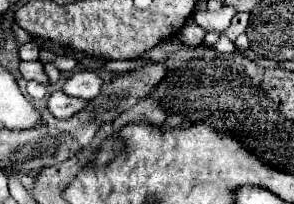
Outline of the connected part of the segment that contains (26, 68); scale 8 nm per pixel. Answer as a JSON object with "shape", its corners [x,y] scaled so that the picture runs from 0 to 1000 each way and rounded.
{"shape":[[[71,299],[65,348],[71,348],[71,368],[78,368],[92,397],[112,387],[112,397],[150,417],[167,412],[167,387],[160,387],[160,368],[153,368],[153,348],[146,348],[146,309],[139,309],[139,299]]]}

